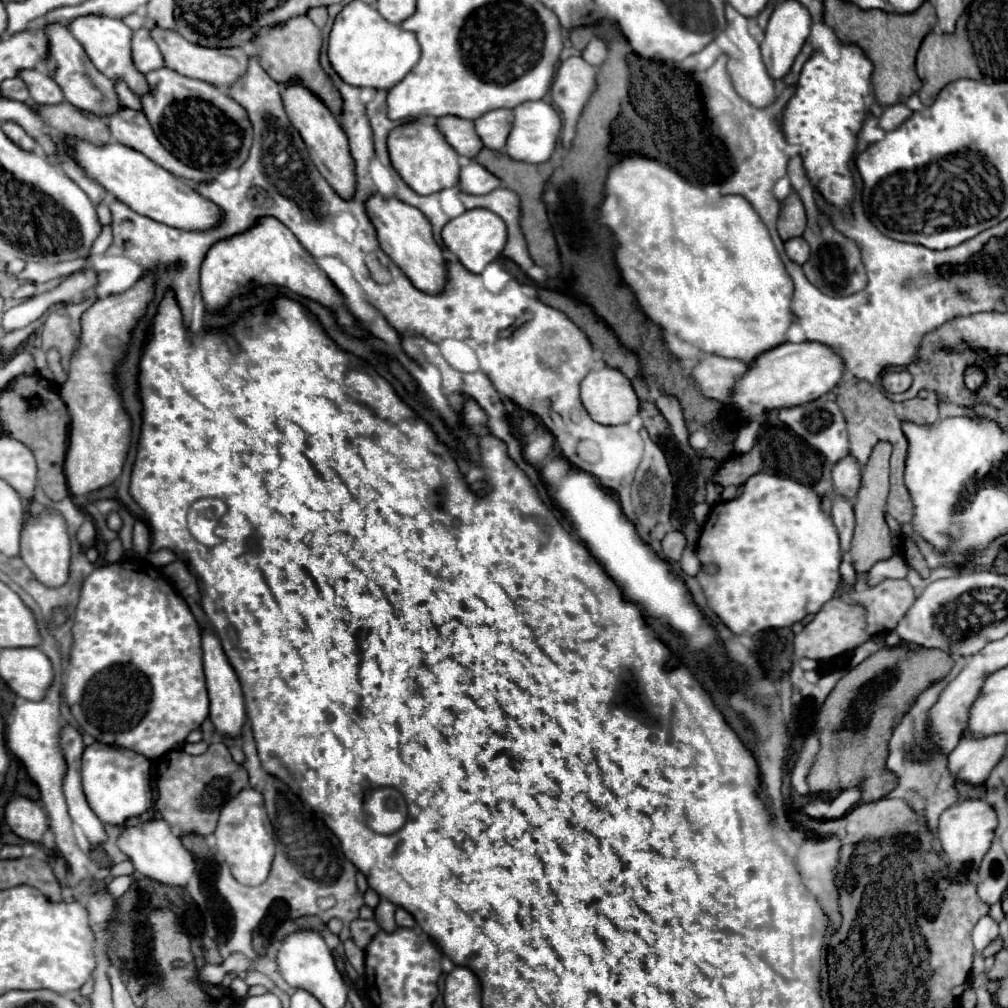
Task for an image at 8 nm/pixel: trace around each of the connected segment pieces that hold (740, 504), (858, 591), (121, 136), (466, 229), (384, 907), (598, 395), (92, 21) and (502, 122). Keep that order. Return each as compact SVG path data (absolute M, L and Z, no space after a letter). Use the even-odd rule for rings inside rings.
M756 473L756 477L750 477L740 497L722 501L710 511L698 539L696 555L702 567L718 567L716 573L706 573L700 569L696 575L708 607L732 633L748 637L764 629L790 627L796 621L802 621L808 613L818 613L820 607L834 597L840 579L840 545L836 529L832 519L822 511L816 493L798 481L766 473Z
M858 573L856 583L850 587L844 587L840 583L838 597L848 605L858 605L858 607L866 609L866 631L870 635L876 635L882 631L892 631L896 627L896 623L900 621L900 617L910 609L912 601L916 599L914 591L906 579L884 579L878 585L870 585L868 573Z
M128 107L118 109L116 113L108 115L108 129L112 135L112 141L118 141L122 145L128 145L140 153L144 153L148 159L152 159L156 165L164 167L166 171L174 173L176 177L182 177L190 183L204 181L206 175L198 169L192 169L184 163L180 163L172 153L168 153L160 141L156 139L152 127L148 125L148 119L142 111L134 111Z
M470 209L460 217L448 221L442 229L444 245L458 257L458 261L470 273L482 273L488 263L492 263L506 245L506 225L488 209Z
M380 901L380 905L376 907L374 911L374 921L378 923L378 927L386 933L392 933L396 929L396 923L394 923L394 905L390 901Z
M610 367L586 375L580 385L580 399L592 421L600 425L622 425L638 413L638 397L630 381Z
M86 15L86 17L76 17L74 21L70 21L68 29L82 43L84 51L88 53L90 61L96 65L96 69L100 73L104 73L112 81L118 81L118 79L126 81L128 87L136 95L140 95L140 93L144 93L144 89L148 89L144 75L132 65L132 55L130 55L132 29L122 19L114 19L114 17L106 17L106 15Z
M494 109L494 111L488 111L482 117L478 117L474 121L474 127L476 127L476 133L482 139L484 147L500 151L508 137L510 123L512 123L510 109Z

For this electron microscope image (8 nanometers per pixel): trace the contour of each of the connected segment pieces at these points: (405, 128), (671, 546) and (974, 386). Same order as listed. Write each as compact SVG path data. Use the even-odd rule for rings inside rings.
M420 121L404 123L390 131L388 135L388 155L392 167L402 177L402 181L418 195L430 195L446 187L456 187L460 165L456 151L444 141L442 133L434 125L424 125Z
M668 531L662 539L662 553L668 561L680 561L682 551L686 549L686 539L680 531Z
M970 365L964 373L964 383L970 391L978 391L980 387L986 385L986 371L982 367L976 367L976 365Z

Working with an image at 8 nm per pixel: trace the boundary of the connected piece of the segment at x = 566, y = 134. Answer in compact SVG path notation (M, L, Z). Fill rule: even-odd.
M580 55L562 61L556 71L550 93L554 107L562 117L562 143L566 149L574 139L576 121L582 113L582 107L594 91L594 77L596 67L588 65Z

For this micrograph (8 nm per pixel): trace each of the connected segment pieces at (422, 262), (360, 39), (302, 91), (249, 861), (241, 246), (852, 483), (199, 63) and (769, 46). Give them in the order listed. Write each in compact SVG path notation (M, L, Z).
M372 193L366 199L366 213L376 229L382 251L406 273L406 277L424 293L440 293L440 289L444 289L444 257L432 239L428 219L416 207L396 197L382 197L380 193Z
M350 1L334 19L328 39L328 59L332 69L348 85L388 91L412 71L420 59L420 45L414 33L384 21L372 5Z
M296 77L288 79L288 83L282 85L282 101L284 101L286 113L292 121L292 125L302 135L306 149L308 149L308 155L314 161L316 169L332 185L332 189L336 193L340 193L340 197L352 197L352 189L356 183L354 173L352 173L354 161L352 161L350 151L348 151L348 137L346 137L344 129L340 127L338 119L324 105L324 101L318 95L314 95L306 85L302 85Z
M242 789L234 799L230 799L218 819L216 827L216 849L224 855L232 877L242 885L260 885L266 881L272 859L274 859L274 831L268 821L264 799L254 789Z
M258 217L256 223L244 233L216 241L204 257L200 269L200 289L208 309L224 309L234 295L240 295L246 283L280 285L302 297L320 301L322 305L334 309L336 319L346 331L360 335L360 331L356 329L354 315L340 301L340 295L328 281L326 273L314 263L314 257L300 245L294 233L276 217Z
M852 455L844 457L844 461L838 461L832 469L832 481L834 481L834 493L842 495L846 499L854 499L860 489L860 465L852 461Z
M152 27L150 35L156 41L156 45L164 57L166 67L178 71L180 75L202 79L202 81L218 85L218 87L232 85L232 81L236 81L236 77L240 77L240 73L244 73L244 65L248 65L248 55L238 47L228 47L228 49L202 47L198 43L186 41L178 31L168 31L168 29L158 29L158 27Z
M784 1L774 9L774 13L770 17L770 23L766 27L766 37L764 37L762 45L760 45L766 71L774 79L774 83L782 81L788 75L788 71L792 69L792 63L794 63L796 55L800 53L804 41L810 35L810 27L812 27L810 13L798 1Z

